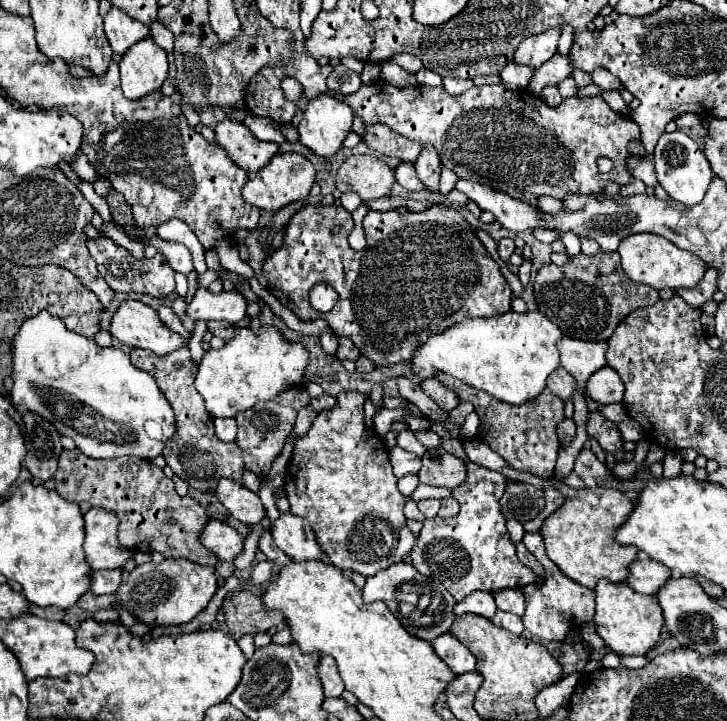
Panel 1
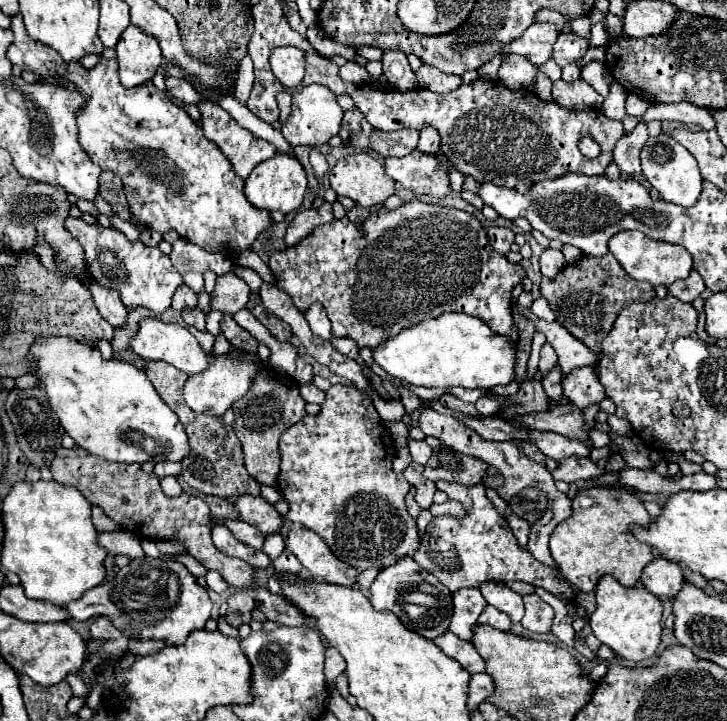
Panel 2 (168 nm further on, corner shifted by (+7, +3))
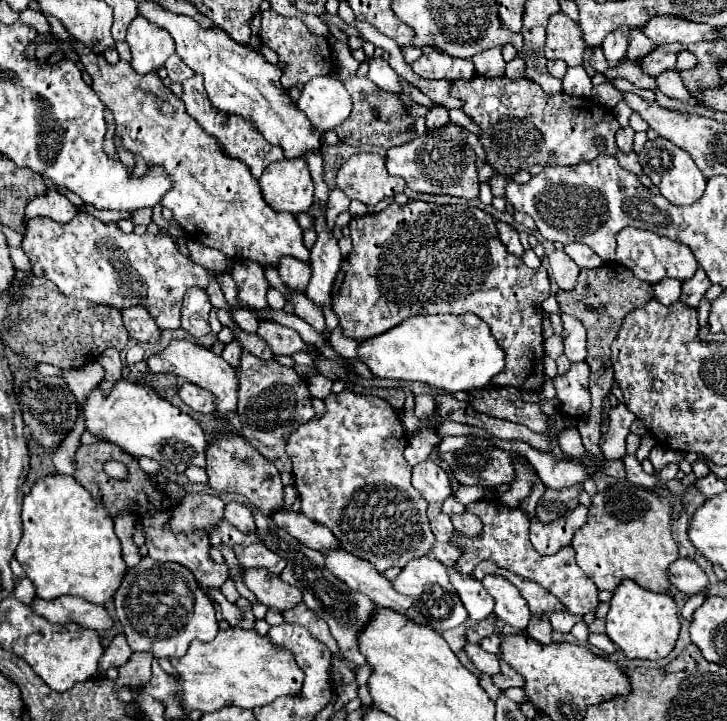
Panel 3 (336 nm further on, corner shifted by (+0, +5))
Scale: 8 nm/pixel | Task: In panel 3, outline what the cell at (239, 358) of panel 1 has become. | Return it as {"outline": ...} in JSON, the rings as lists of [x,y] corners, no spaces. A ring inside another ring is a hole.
{"outline":[[[183,382],[179,386],[179,398],[191,406],[193,410],[201,412],[201,414],[213,414],[215,408],[217,408],[217,402],[215,402],[215,394],[207,392],[205,388],[199,388],[191,382]]]}

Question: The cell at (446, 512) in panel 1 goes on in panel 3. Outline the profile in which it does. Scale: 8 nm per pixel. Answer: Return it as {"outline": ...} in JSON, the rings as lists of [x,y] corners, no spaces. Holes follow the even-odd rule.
{"outline":[[[467,510],[463,514],[453,514],[451,522],[465,536],[477,536],[481,532],[481,520],[479,520],[479,516],[475,516],[475,514],[467,512]]]}

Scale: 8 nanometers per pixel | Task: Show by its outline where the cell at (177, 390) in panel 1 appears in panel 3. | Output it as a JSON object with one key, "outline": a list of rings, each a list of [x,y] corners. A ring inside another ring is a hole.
{"outline":[[[237,432],[217,434],[207,446],[207,466],[205,466],[209,486],[217,492],[235,492],[247,498],[255,508],[259,508],[265,516],[283,508],[283,488],[277,468],[265,460],[243,436]]]}

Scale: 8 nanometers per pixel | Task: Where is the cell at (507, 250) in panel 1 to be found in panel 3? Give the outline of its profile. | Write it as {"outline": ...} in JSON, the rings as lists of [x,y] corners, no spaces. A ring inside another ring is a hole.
{"outline":[[[497,222],[497,232],[501,236],[501,242],[507,246],[507,250],[515,256],[521,256],[523,254],[523,246],[519,242],[519,234],[513,226],[505,224],[505,222]]]}

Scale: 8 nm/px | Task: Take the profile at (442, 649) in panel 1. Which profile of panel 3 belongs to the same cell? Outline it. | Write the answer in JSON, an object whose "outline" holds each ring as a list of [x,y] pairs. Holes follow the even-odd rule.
{"outline":[[[465,642],[463,650],[477,670],[481,670],[489,676],[495,676],[499,672],[499,656],[497,654],[489,654],[479,644],[471,644],[471,642]]]}

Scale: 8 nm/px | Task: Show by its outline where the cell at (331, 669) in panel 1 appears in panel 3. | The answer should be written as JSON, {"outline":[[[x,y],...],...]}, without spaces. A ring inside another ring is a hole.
{"outline":[[[271,528],[269,536],[263,540],[263,544],[267,548],[271,548],[275,554],[285,556],[287,566],[281,572],[281,580],[299,588],[303,594],[303,602],[307,604],[307,608],[311,608],[317,616],[321,616],[331,630],[331,636],[337,640],[339,646],[339,654],[341,658],[353,662],[353,664],[365,664],[365,658],[361,656],[359,648],[357,648],[357,634],[359,630],[367,624],[367,620],[371,618],[371,612],[375,610],[375,604],[371,600],[367,600],[367,596],[347,588],[341,580],[337,580],[323,562],[323,554],[317,550],[311,550],[307,546],[303,546],[299,540],[295,540],[293,536],[289,536],[287,532],[279,530],[279,528]]]}

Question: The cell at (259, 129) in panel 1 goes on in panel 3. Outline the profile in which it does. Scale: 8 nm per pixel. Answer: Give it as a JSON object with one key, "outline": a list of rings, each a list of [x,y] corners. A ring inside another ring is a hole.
{"outline":[[[321,76],[303,86],[297,108],[305,112],[313,128],[323,134],[327,130],[335,130],[349,118],[351,96],[341,80],[333,76]]]}

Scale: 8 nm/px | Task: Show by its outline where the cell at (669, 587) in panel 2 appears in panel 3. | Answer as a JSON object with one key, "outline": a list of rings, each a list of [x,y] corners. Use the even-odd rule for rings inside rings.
{"outline":[[[679,558],[675,560],[669,570],[667,570],[669,582],[673,586],[673,590],[683,592],[687,596],[693,596],[697,592],[703,592],[707,586],[707,576],[705,572],[697,566],[697,562],[689,560],[689,558]]]}

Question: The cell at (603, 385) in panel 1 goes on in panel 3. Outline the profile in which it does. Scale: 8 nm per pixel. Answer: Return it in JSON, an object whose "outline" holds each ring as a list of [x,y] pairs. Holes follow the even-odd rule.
{"outline":[[[585,362],[571,364],[565,376],[553,378],[557,398],[561,400],[561,410],[573,418],[581,418],[591,408],[589,398],[589,366]]]}

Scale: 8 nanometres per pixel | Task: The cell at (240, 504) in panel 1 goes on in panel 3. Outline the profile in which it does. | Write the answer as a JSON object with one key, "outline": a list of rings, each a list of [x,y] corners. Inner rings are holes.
{"outline":[[[281,508],[271,514],[271,520],[277,528],[289,532],[293,538],[297,538],[299,542],[303,542],[309,548],[329,550],[329,548],[337,546],[335,536],[327,528],[323,528],[321,524],[315,524],[313,520],[309,520],[301,512]]]}

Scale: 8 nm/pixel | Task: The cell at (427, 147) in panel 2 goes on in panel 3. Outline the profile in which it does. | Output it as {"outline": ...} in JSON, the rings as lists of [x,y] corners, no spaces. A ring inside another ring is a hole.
{"outline":[[[435,106],[435,108],[429,110],[429,114],[427,114],[425,118],[427,118],[427,128],[429,128],[429,130],[443,128],[443,126],[447,124],[447,120],[449,120],[449,116],[447,116],[447,108],[443,108],[443,106]]]}

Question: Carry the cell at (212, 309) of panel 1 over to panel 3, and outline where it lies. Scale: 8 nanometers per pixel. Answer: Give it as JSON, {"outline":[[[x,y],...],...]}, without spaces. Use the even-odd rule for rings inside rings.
{"outline":[[[239,260],[231,270],[231,278],[237,284],[237,302],[245,308],[265,308],[267,288],[269,282],[263,276],[263,268],[259,262],[253,260]]]}

